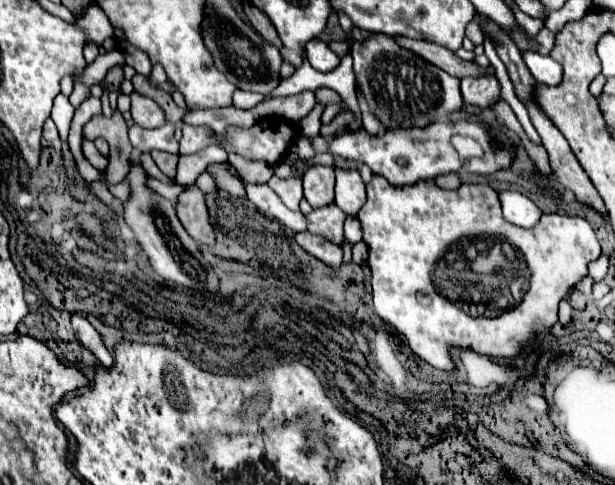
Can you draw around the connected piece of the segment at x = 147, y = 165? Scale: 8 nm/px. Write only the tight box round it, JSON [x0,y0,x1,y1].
[140,153,174,184]

